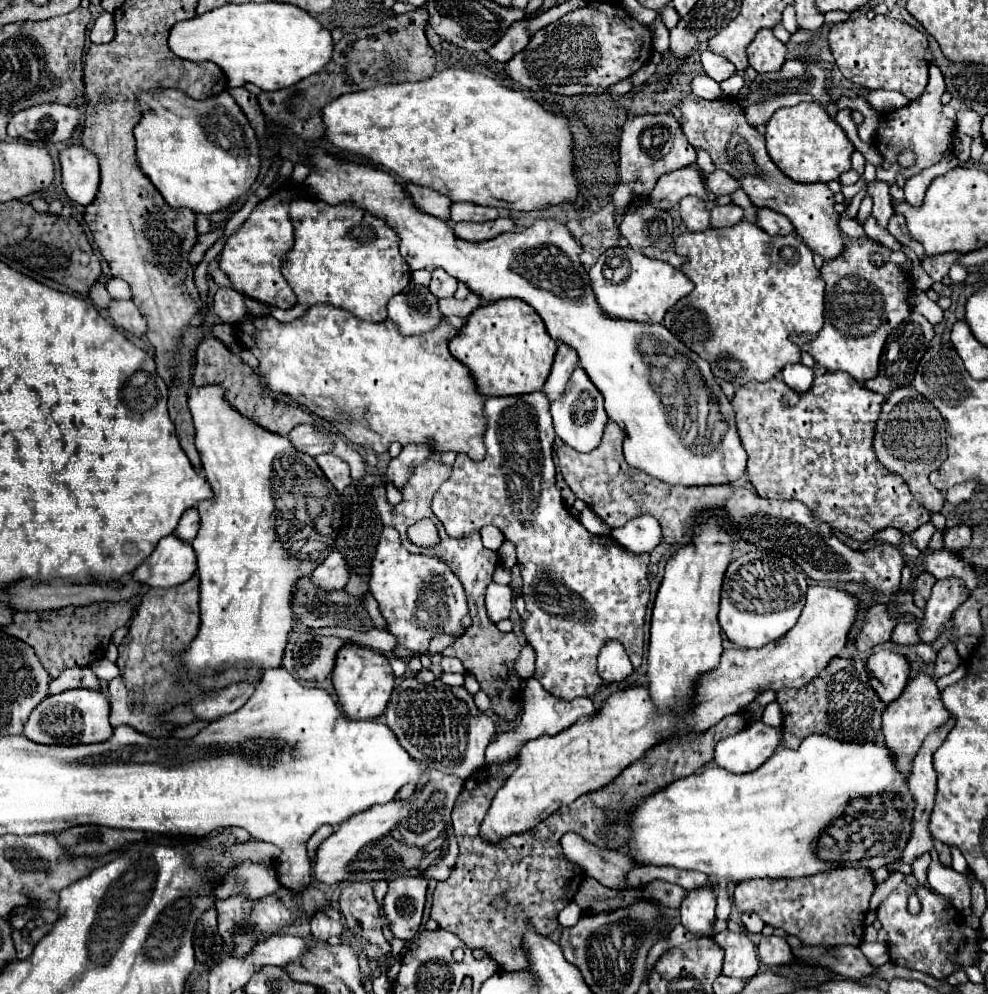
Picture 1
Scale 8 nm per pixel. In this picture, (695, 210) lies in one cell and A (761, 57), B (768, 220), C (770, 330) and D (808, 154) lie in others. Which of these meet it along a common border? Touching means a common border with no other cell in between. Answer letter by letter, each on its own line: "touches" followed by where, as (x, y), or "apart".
A: apart
B: apart
C: touches (698, 231)
D: apart

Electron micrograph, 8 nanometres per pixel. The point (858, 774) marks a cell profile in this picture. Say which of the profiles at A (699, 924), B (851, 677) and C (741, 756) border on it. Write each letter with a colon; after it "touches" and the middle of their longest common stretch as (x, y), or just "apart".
A: touches (715, 901)
B: touches (825, 736)
C: touches (753, 769)

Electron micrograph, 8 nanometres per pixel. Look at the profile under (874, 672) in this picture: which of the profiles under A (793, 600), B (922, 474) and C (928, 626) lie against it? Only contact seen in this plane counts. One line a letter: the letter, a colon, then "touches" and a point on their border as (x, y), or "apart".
A: apart
B: apart
C: apart

